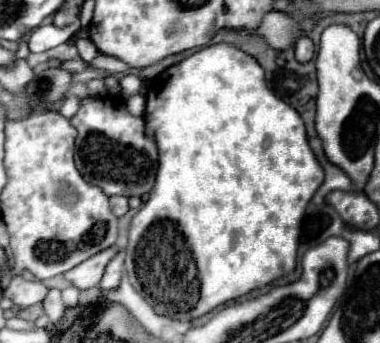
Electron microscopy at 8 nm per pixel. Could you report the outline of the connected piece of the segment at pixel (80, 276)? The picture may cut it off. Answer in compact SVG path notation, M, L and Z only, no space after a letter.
M109 247L107 251L101 251L99 255L93 255L91 259L79 263L75 269L65 273L65 279L69 279L79 289L91 289L97 287L107 263L119 253L119 247Z

